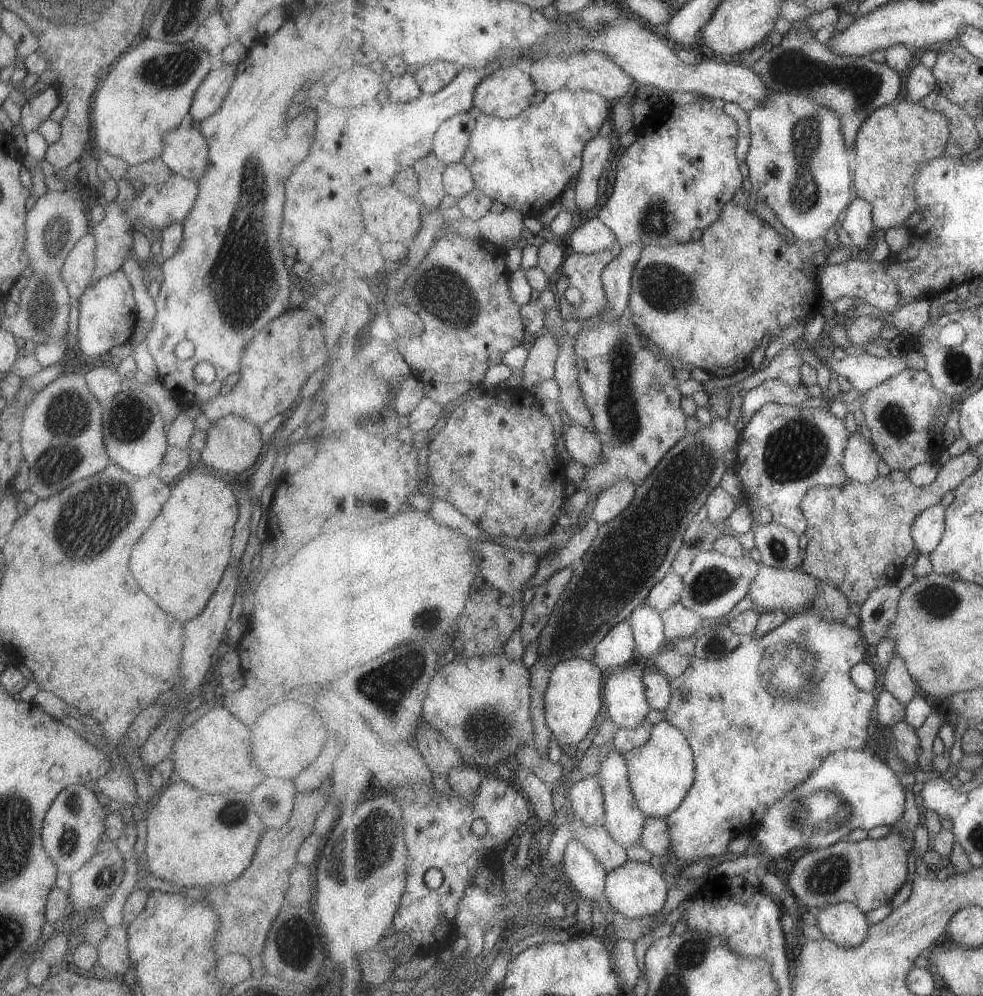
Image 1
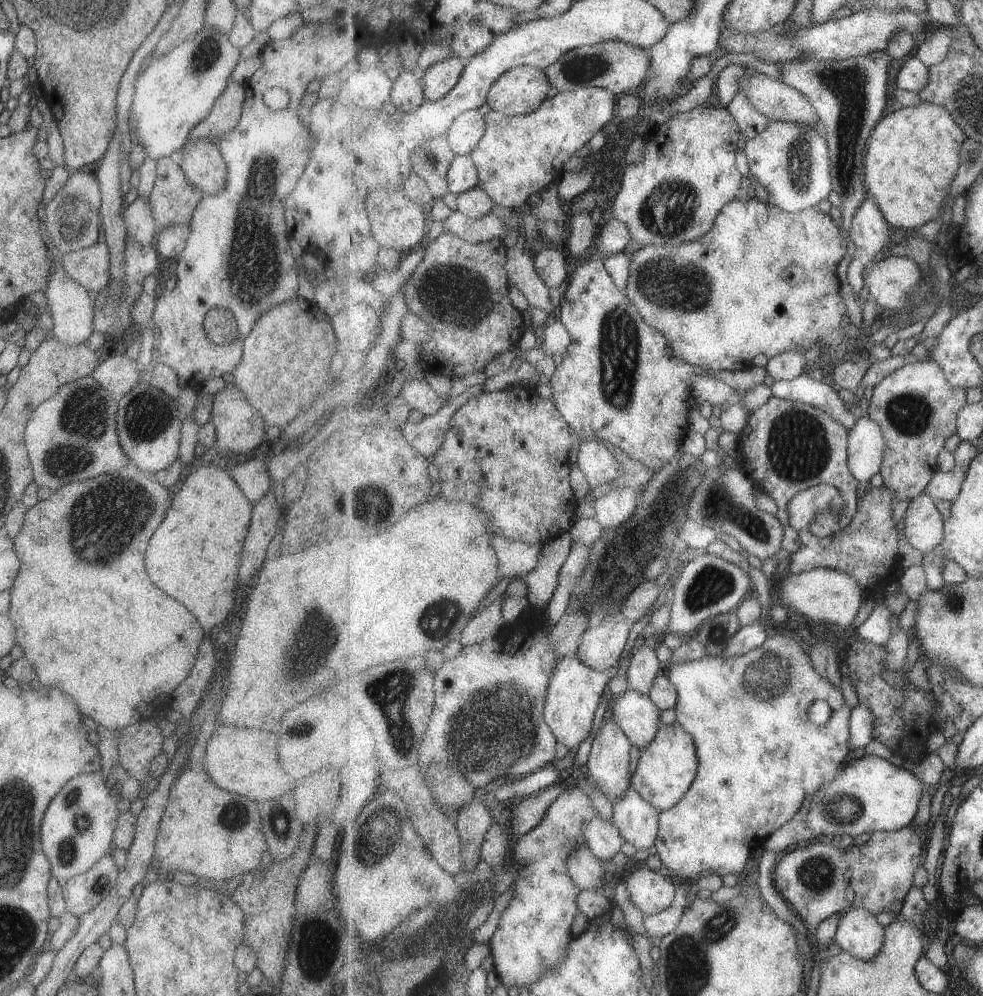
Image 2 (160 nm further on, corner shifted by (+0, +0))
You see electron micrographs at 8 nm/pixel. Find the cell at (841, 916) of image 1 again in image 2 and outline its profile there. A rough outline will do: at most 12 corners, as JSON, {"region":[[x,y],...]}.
{"region":[[864,908],[845,911],[834,932],[863,960],[884,947],[886,927]]}

